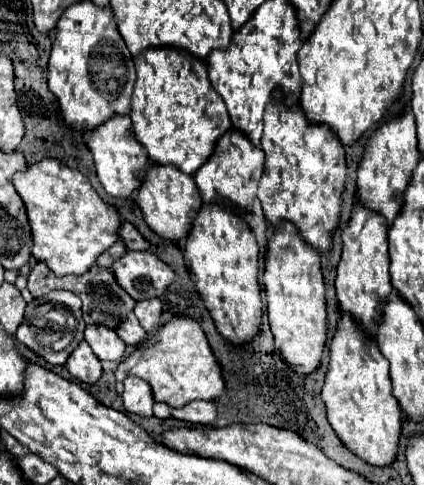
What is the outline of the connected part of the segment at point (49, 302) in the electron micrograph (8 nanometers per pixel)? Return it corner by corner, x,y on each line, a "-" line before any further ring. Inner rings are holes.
52,291
32,303
28,303
26,307
26,315
24,315
24,321
22,325
18,327
16,331
16,339
20,343
24,343
30,351
34,351
38,357
42,357
46,363
50,365
64,365
68,355
76,349
76,345
84,339
82,333
84,333
84,319
82,319
82,311
80,311
80,297
76,297
74,293
70,291
-
52,307
70,307
70,317
66,317
66,323
54,323
48,319
48,311

